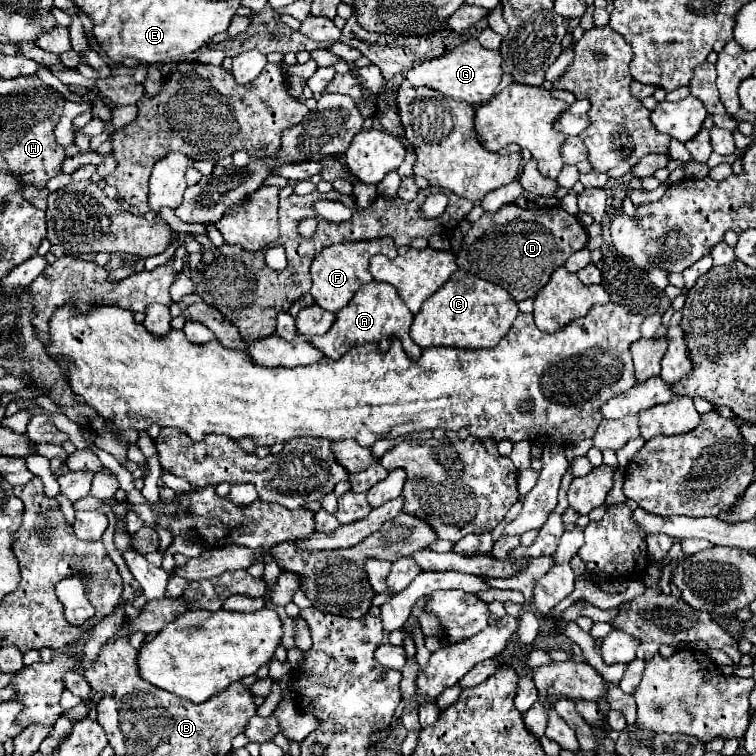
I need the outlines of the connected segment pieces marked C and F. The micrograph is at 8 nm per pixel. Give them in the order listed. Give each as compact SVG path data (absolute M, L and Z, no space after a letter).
M457 271L427 303L421 305L411 325L411 339L421 347L461 347L461 349L491 349L509 331L519 309L515 299L499 285L479 279L473 273Z
M383 237L383 239L373 239L373 241L359 241L359 243L341 243L341 245L331 245L327 249L323 249L311 265L311 277L313 277L313 287L311 287L311 295L315 299L315 303L319 307L323 307L325 311L337 313L339 309L343 309L355 295L355 291L359 289L359 285L373 281L373 275L369 273L369 259L373 255L387 255L387 257L397 257L397 249L391 237Z

